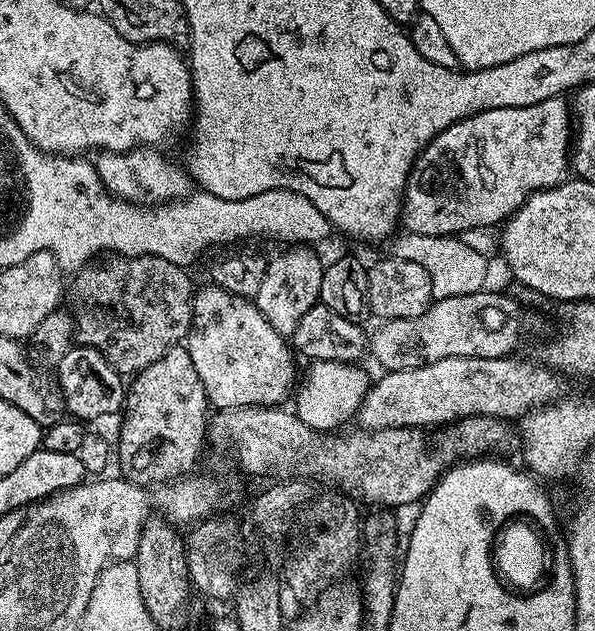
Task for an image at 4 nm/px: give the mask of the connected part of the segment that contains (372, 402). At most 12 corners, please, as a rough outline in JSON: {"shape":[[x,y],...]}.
{"shape":[[518,356],[382,373],[362,431],[515,420],[548,407],[558,371]]}

